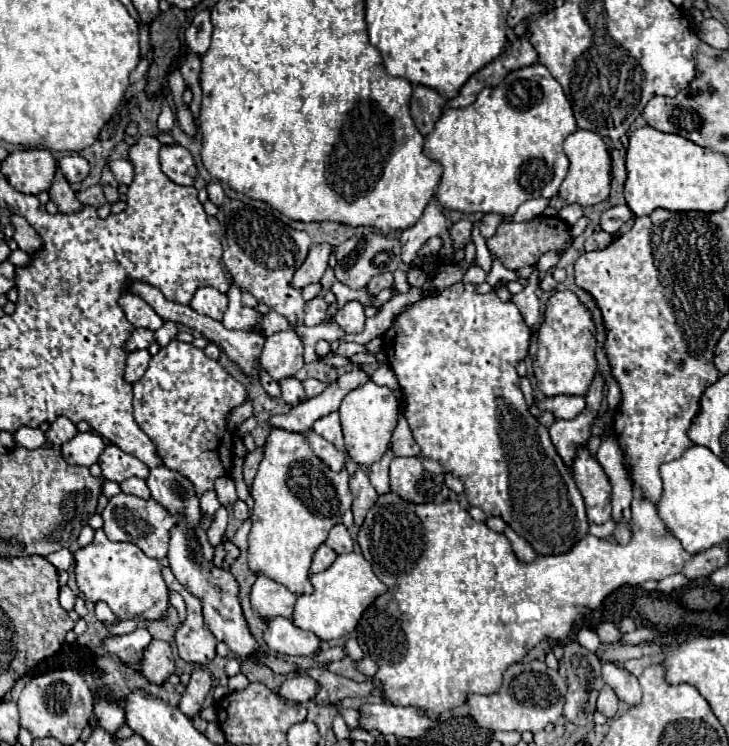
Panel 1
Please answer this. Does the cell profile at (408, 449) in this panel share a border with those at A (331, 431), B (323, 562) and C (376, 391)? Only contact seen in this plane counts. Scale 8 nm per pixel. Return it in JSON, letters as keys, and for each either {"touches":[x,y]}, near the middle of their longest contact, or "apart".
{"A":"apart","B":"apart","C":{"touches":[392,432]}}

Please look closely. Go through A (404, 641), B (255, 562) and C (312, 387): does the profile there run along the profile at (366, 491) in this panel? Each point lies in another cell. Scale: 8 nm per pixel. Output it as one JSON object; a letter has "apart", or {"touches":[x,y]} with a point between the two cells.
{"A":{"touches":[368,510]},"B":{"touches":[352,498]},"C":"apart"}

